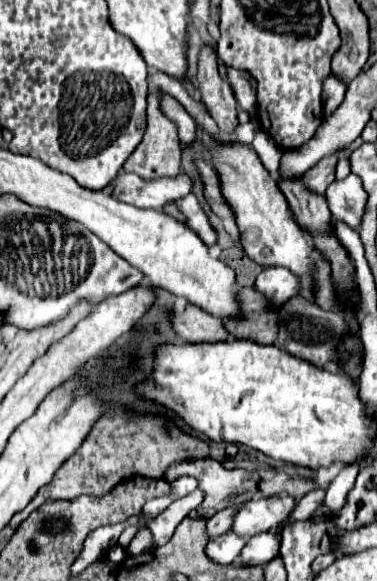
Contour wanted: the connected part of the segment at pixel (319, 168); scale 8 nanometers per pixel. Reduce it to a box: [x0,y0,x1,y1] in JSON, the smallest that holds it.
[304,152,340,194]

